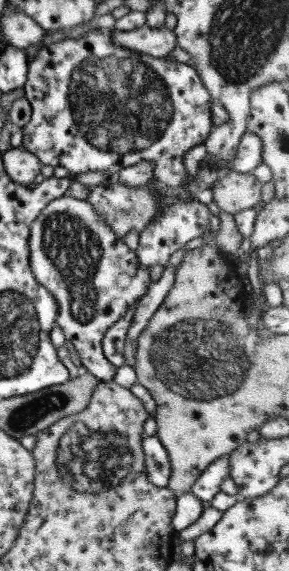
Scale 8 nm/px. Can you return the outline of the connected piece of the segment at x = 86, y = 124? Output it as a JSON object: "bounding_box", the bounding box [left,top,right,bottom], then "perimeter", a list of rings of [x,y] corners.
{"bounding_box":[20,27,213,268],"perimeter":[[[94,27],[76,39],[42,47],[28,62],[23,91],[31,106],[31,117],[21,127],[20,147],[35,155],[41,165],[60,165],[76,175],[102,171],[115,176],[118,170],[140,160],[152,163],[152,177],[146,194],[153,197],[152,207],[160,208],[160,213],[154,215],[146,229],[138,234],[137,249],[133,253],[138,263],[146,268],[152,265],[165,267],[172,253],[209,227],[208,208],[196,199],[178,199],[176,191],[189,177],[182,165],[182,154],[193,145],[204,143],[212,128],[210,107],[213,100],[192,65],[123,49],[110,42],[110,33]]]}

